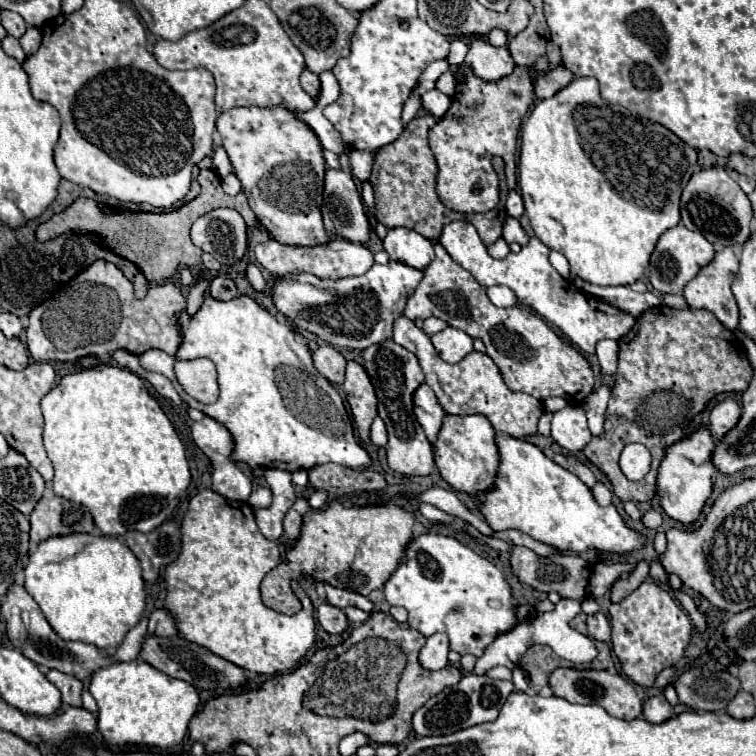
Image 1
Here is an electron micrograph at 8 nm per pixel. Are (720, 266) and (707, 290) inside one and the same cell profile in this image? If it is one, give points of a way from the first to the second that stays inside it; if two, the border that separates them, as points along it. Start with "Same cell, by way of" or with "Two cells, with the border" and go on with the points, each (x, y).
Same cell, by way of (717, 281)

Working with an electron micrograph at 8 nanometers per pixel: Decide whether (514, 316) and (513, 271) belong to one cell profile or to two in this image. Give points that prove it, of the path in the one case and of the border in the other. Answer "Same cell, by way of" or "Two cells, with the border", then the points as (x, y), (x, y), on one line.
Two cells, with the border (518, 306), (527, 306), (534, 310), (534, 312), (537, 312), (550, 326), (557, 329), (572, 346), (575, 346), (580, 352), (585, 354)

